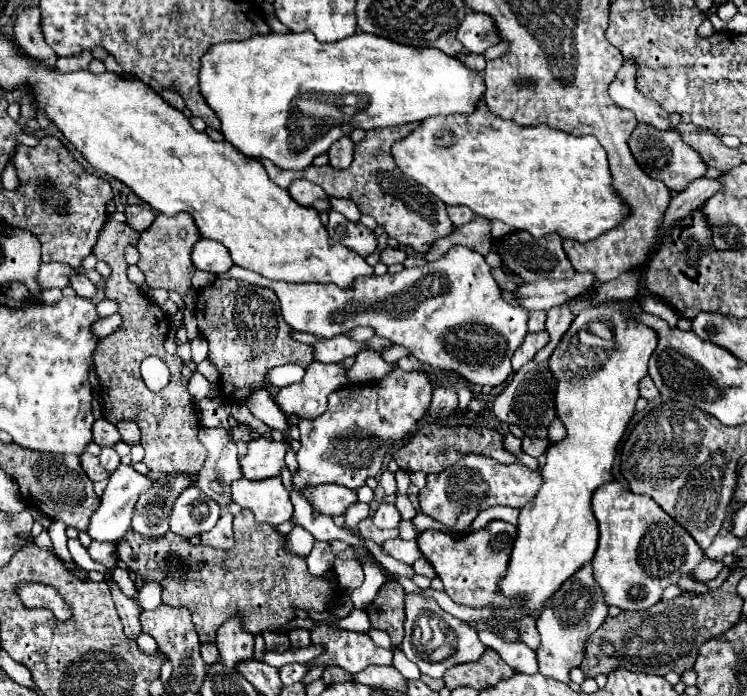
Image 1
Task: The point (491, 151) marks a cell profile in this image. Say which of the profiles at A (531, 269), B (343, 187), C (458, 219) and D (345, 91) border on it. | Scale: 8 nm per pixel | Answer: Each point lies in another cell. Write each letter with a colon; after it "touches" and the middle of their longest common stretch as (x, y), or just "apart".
A: touches (541, 236)
B: touches (411, 177)
C: touches (464, 207)
D: touches (451, 114)

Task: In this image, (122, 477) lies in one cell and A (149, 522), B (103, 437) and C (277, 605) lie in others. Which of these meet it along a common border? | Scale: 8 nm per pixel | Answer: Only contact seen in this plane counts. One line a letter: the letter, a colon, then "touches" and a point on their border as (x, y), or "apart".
A: touches (137, 501)
B: apart
C: touches (123, 535)

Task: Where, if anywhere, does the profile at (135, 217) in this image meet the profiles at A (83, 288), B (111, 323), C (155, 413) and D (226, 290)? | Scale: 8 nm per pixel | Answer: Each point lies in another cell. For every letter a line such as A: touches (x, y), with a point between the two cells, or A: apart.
A: apart
B: apart
C: touches (133, 228)
D: apart

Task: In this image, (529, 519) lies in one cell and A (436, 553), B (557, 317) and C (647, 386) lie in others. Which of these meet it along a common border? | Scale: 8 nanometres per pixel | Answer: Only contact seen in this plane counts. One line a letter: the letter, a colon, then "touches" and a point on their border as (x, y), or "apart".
A: touches (506, 568)
B: touches (561, 339)
C: touches (638, 385)

